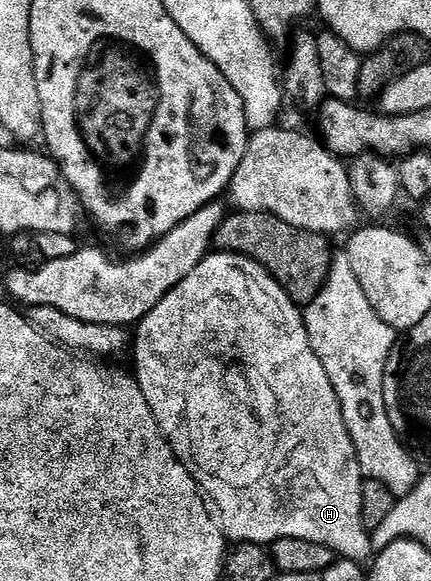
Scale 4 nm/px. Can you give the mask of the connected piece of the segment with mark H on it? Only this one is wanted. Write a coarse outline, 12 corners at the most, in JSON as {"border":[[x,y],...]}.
{"border":[[210,253],[132,370],[226,540],[364,564],[298,304]]}

